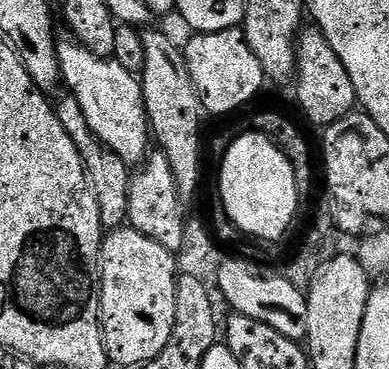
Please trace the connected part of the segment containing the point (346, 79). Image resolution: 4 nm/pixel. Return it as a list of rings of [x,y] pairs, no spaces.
[[[305,29],[296,39],[295,86],[301,112],[317,128],[334,124],[334,120],[342,120],[342,116],[353,113],[357,109],[354,80],[350,80],[350,72],[346,72],[346,64],[342,64],[342,60],[338,60],[338,52],[334,52],[334,48],[330,48],[330,44],[321,30]]]

